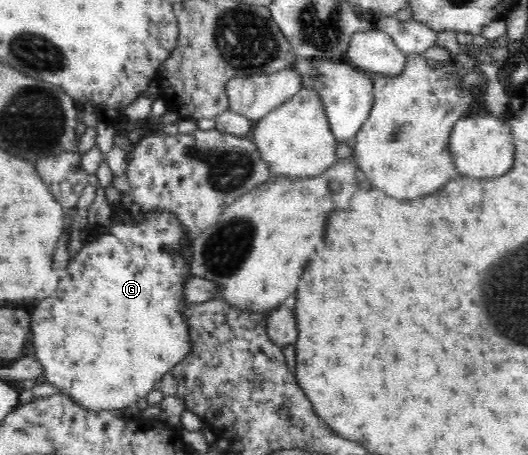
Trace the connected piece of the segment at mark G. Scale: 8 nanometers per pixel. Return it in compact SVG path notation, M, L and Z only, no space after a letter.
M124 199L108 204L108 221L96 221L96 225L90 227L87 225L82 230L84 231L84 241L80 241L80 249L76 249L76 253L72 253L72 257L68 257L66 275L70 275L70 279L64 279L60 283L60 287L52 293L52 297L44 297L44 301L36 300L36 303L32 303L32 307L24 307L24 309L28 309L33 337L31 343L35 349L35 358L42 366L46 382L60 389L62 394L74 398L76 402L88 409L123 410L137 403L139 399L146 398L152 390L157 389L162 377L189 354L191 336L189 334L190 325L187 324L186 317L183 317L186 307L183 287L187 277L196 277L196 274L191 272L190 263L192 241L197 235L188 232L183 222L179 221L179 218L175 217L175 213L170 210L164 210L156 206L143 209L141 205L133 204L131 200L126 202Z

